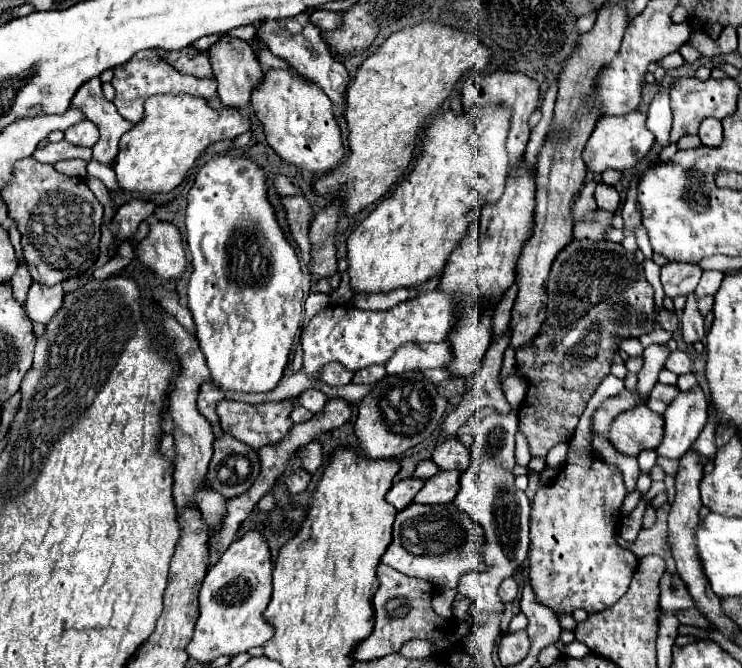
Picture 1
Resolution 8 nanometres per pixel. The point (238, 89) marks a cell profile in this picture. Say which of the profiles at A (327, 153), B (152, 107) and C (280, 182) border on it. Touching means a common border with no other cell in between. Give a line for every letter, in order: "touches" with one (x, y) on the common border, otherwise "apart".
A: touches (254, 88)
B: touches (234, 107)
C: apart

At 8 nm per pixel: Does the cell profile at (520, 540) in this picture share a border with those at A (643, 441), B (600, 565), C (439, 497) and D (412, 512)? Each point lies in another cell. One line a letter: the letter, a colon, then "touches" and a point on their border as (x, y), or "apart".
A: apart
B: touches (529, 529)
C: touches (458, 487)
D: touches (480, 544)

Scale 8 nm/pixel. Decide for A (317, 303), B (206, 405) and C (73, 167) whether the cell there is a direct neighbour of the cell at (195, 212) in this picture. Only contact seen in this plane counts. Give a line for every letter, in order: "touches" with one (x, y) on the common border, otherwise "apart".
A: touches (304, 313)
B: touches (218, 386)
C: apart

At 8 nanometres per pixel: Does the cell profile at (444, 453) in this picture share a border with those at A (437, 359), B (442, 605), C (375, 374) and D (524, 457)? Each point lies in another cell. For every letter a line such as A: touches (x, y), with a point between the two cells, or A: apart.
A: apart
B: apart
C: apart
D: apart

